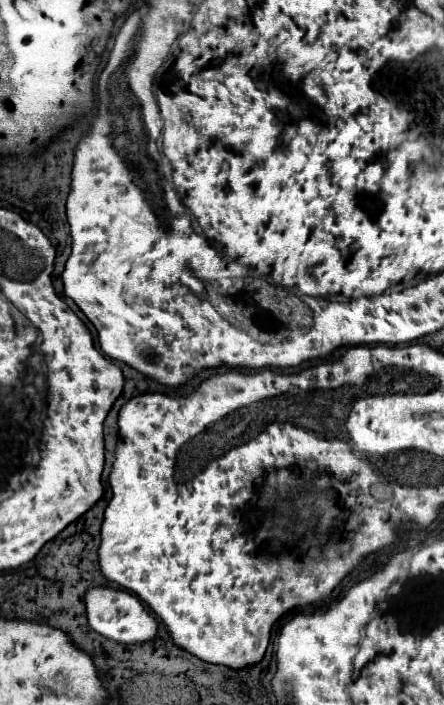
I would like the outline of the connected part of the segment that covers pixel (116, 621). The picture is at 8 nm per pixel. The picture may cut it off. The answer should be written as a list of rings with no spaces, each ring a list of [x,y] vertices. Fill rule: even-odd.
[[[92,587],[86,597],[86,611],[88,611],[88,623],[90,627],[116,641],[122,645],[130,645],[130,643],[144,643],[156,637],[158,633],[158,623],[154,621],[154,617],[144,609],[144,605],[140,603],[138,597],[134,597],[132,593],[124,591],[124,589],[114,589],[114,587]]]

